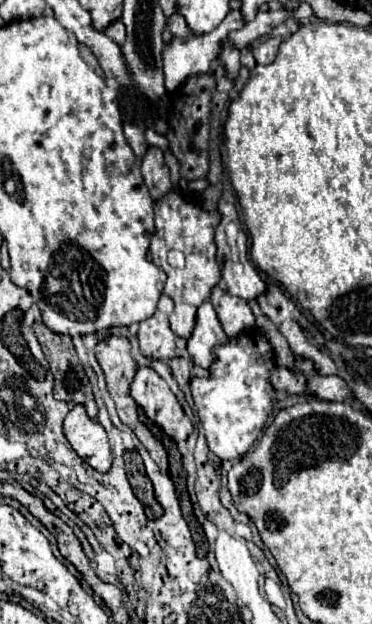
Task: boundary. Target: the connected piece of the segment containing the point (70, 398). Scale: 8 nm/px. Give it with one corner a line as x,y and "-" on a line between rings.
35,323
33,331
43,347
45,359
51,365
51,373
55,375
55,397
67,403
81,403
87,407
91,419
97,417
97,403
93,399
93,391
89,379
75,355
75,347
71,337
57,335
49,331
43,323

